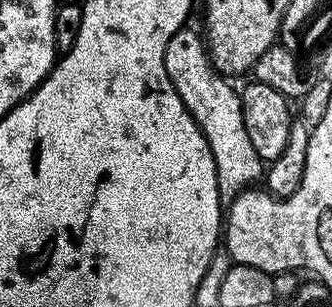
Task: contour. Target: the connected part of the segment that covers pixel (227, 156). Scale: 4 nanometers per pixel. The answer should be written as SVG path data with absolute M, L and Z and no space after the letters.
M186 27L174 35L165 48L165 66L179 99L183 99L186 111L203 131L207 147L211 147L222 198L232 199L244 189L256 186L263 177L263 162L255 147L251 147L247 127L243 127L240 92L236 88L233 90L225 82L228 80L214 69L209 50L198 30L196 33L192 27Z

